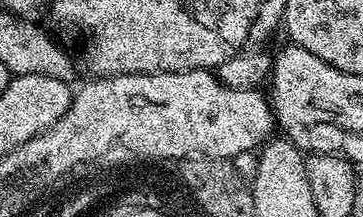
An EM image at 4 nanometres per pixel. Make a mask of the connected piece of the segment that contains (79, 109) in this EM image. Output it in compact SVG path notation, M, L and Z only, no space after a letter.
M207 68L189 72L131 72L125 76L105 76L89 81L89 84L75 89L72 104L64 116L52 128L29 141L34 156L38 156L38 160L42 156L44 160L44 176L52 170L71 173L75 165L112 150L119 140L140 152L159 153L172 161L189 157L227 161L243 152L259 149L274 132L274 113L265 93L263 96L262 91L255 88L231 88L215 71Z

